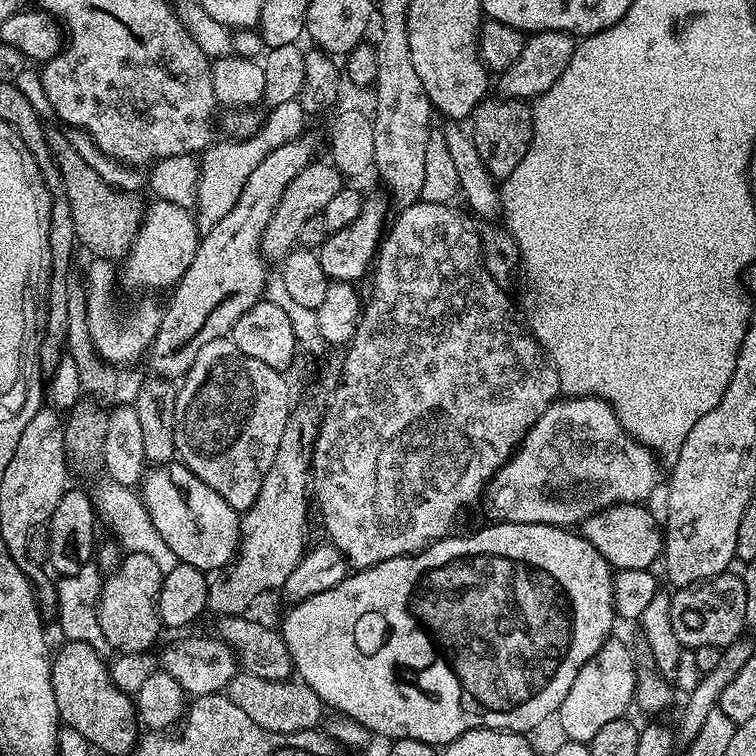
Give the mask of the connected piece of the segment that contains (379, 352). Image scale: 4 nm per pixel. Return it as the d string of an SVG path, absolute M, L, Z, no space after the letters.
M417 202L409 208L399 209L397 216L400 217L391 221L374 261L376 281L372 284L372 301L363 305L360 324L351 344L347 345L345 352L348 353L342 356L340 383L330 394L329 400L332 401L324 408L324 419L320 421L318 438L312 447L310 480L314 485L315 503L316 500L320 503L320 512L324 515L327 539L333 548L344 553L344 559L356 570L372 568L390 558L423 552L435 540L453 535L457 531L456 520L462 519L464 511L479 496L481 499L485 495L486 485L493 474L510 459L537 418L561 395L558 374L549 364L544 351L529 329L512 317L509 293L496 285L494 278L485 270L479 234L473 221L463 211L455 212L452 207L451 203Z

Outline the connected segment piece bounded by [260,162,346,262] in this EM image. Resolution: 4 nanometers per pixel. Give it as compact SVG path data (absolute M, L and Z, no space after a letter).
M313 162L304 167L290 182L290 186L286 186L286 194L282 194L282 202L278 202L268 228L264 232L264 238L260 241L260 250L265 261L284 261L300 244L302 226L306 226L310 218L321 215L326 202L330 202L330 198L334 198L334 194L338 194L338 190L342 190L345 186L345 177L331 162L325 164Z

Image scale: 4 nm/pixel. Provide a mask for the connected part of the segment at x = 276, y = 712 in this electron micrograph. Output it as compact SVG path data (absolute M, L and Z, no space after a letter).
M240 670L229 682L226 695L230 702L234 702L234 706L240 707L245 712L246 718L258 722L258 726L262 726L262 730L290 734L298 730L320 728L322 724L320 719L323 718L324 712L326 713L326 706L318 698L318 694L314 694L314 690L310 690L308 684L292 683L291 679L267 680Z

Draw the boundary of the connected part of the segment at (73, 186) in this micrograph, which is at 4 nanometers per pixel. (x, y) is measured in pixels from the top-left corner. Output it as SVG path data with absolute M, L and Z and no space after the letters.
M59 127L56 128L47 129L46 142L50 146L50 154L54 154L54 162L58 162L58 170L62 170L62 182L66 185L66 198L70 198L70 214L74 214L74 230L79 247L89 248L93 252L91 255L97 260L123 261L132 249L132 243L136 241L140 224L146 215L145 201L140 201L141 197L135 192L121 192L119 188L112 188L98 174L98 170L91 168L82 158L82 154L74 150L67 135L63 131L60 133Z

